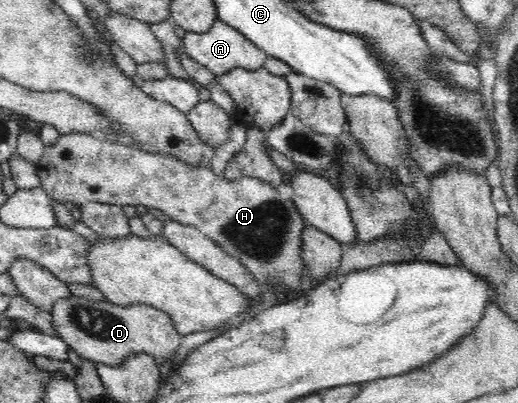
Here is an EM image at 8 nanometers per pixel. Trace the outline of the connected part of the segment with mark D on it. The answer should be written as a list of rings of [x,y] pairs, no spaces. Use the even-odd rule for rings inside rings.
[[[70,294],[68,299],[61,299],[50,312],[59,337],[82,358],[95,364],[121,366],[132,354],[149,354],[160,367],[166,361],[174,361],[176,352],[182,344],[182,335],[175,328],[174,321],[167,313],[144,304],[131,304],[130,307],[110,302],[94,302],[77,298]]]

